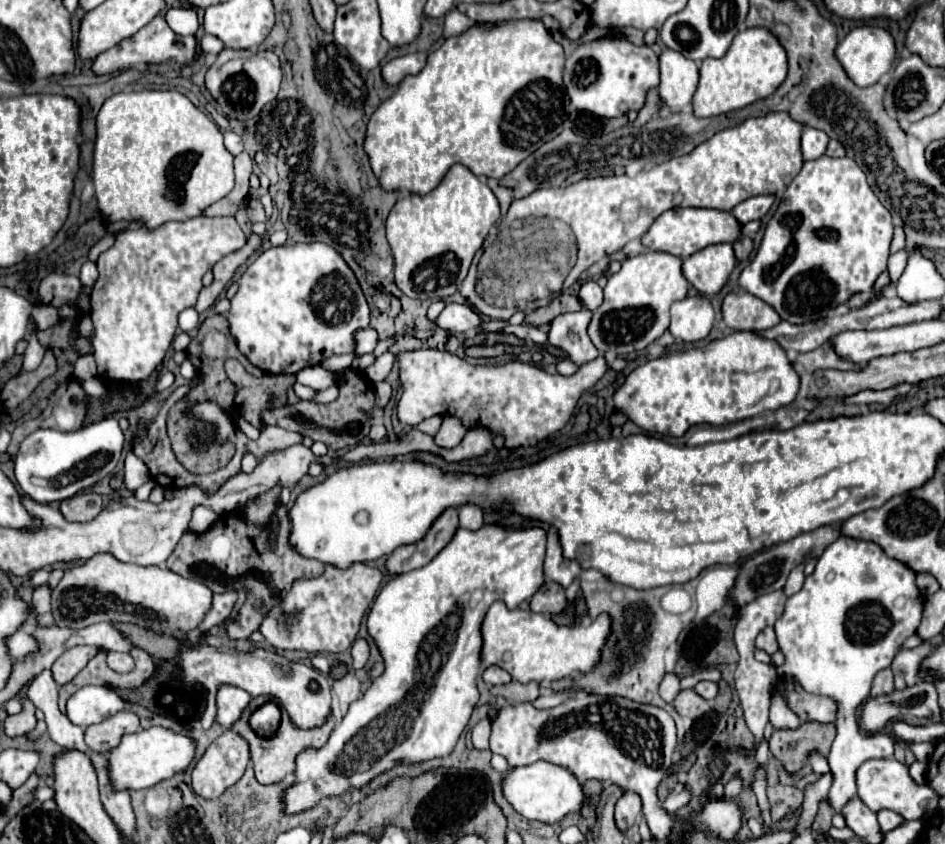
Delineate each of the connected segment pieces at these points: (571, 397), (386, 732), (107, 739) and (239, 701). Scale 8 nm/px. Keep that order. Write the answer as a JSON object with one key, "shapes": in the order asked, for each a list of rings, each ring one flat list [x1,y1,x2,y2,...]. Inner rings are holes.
{"shapes":[[[421,349,397,355,401,365,403,395,397,405,399,421,417,427,423,419,433,415,459,417,467,427,485,427,493,433,505,435,505,447,535,445,551,433,563,429,573,415,573,409,581,393,593,387,607,363,603,357,579,367,571,377,551,375,531,363,507,363,507,365,471,365,453,353,437,349]],[[483,525,479,531,469,531,469,529,457,529,455,537,451,539,451,543,431,561,427,563,425,567,419,567,419,569,413,569,409,573,401,573,401,575,395,575,393,579,389,579,383,589,379,591,379,595,375,597,373,601,373,607,367,615,367,633,375,639,375,645,383,657,383,665,385,665,385,671,383,675,379,675,377,679,373,679,371,687,357,699,349,705,349,711,347,715,341,719,341,723,331,731,327,743,319,749,313,749,313,747,307,747,305,751,301,751,295,759,295,781,293,785,289,785,285,791,283,791,283,803,285,803,285,815,297,815,297,813,303,813,307,809,313,809,321,799,325,797,343,797,345,793,349,791,361,791,371,779,375,779,377,775,393,769,395,765,399,763,405,763,405,765,417,765,417,763,425,763,429,759,437,759,437,757,445,757,445,755,451,755,455,743,459,741,465,725,469,723,469,717,473,713,473,707,477,705,479,701,479,689,477,689,477,675,481,671,481,623,483,623,483,617,489,609,489,605,493,601,503,601,509,609,515,609,519,607,525,599,531,599,533,593,537,591,537,587,541,587,543,583,543,559,545,559,545,531,541,527,531,527,531,529,523,529,523,531,513,531,513,529,503,529,503,527,497,527,497,525],[473,591,481,591,483,593,483,599,479,601,479,605,475,609,469,607,469,599,473,595]],[[117,711,101,723,85,729,85,743,97,753,107,753,121,741,123,735,139,731,139,717,133,711]],[[221,685,217,689,217,723,221,723,223,727,231,727,241,711,249,705,251,697,247,691,233,687,233,685]]]}

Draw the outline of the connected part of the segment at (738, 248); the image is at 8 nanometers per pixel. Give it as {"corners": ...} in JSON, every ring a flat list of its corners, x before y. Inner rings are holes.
{"corners":[[741,237,741,239,737,239,737,241,733,243,733,249,735,249,735,257,737,257,739,261,743,261,743,259,749,257,749,253,751,253,751,249,753,249,753,241,751,241,749,237]]}

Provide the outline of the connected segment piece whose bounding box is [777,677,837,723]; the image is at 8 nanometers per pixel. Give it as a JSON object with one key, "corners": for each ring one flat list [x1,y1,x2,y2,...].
{"corners":[[781,677,777,687,787,693,787,705,793,713,797,713,801,721,819,721,819,723,835,721,837,705,829,697,805,693,791,677]]}

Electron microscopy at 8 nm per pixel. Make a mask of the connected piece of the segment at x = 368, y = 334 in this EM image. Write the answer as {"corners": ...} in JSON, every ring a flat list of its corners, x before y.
{"corners":[[365,327,365,329,357,331,357,335,353,335,353,341,355,341,353,355,355,357,361,357,365,353,373,353,379,337,377,337,377,331,373,327]]}

